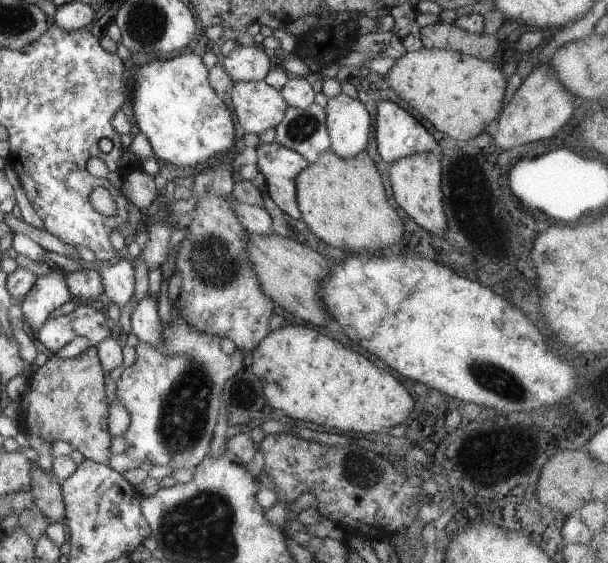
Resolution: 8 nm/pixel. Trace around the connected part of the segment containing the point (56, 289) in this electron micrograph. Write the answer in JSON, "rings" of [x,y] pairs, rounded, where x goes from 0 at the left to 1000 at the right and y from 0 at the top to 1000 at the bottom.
{"rings":[[[86,467],[84,476],[86,481],[82,485],[59,492],[54,512],[36,533],[35,542],[41,581],[49,593],[53,586],[59,590],[63,583],[67,583],[67,577],[74,575],[74,570],[87,560],[87,552],[92,547],[104,544],[107,536],[122,533],[109,506],[109,483]]]}

